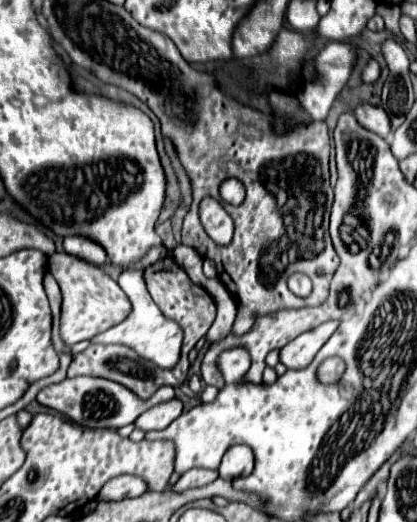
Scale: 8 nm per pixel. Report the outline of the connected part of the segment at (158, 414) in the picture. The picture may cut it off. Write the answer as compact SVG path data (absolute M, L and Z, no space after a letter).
M172 399L166 403L160 403L148 411L144 411L134 425L142 431L154 431L154 429L166 429L180 413L182 413L182 401L180 399Z

